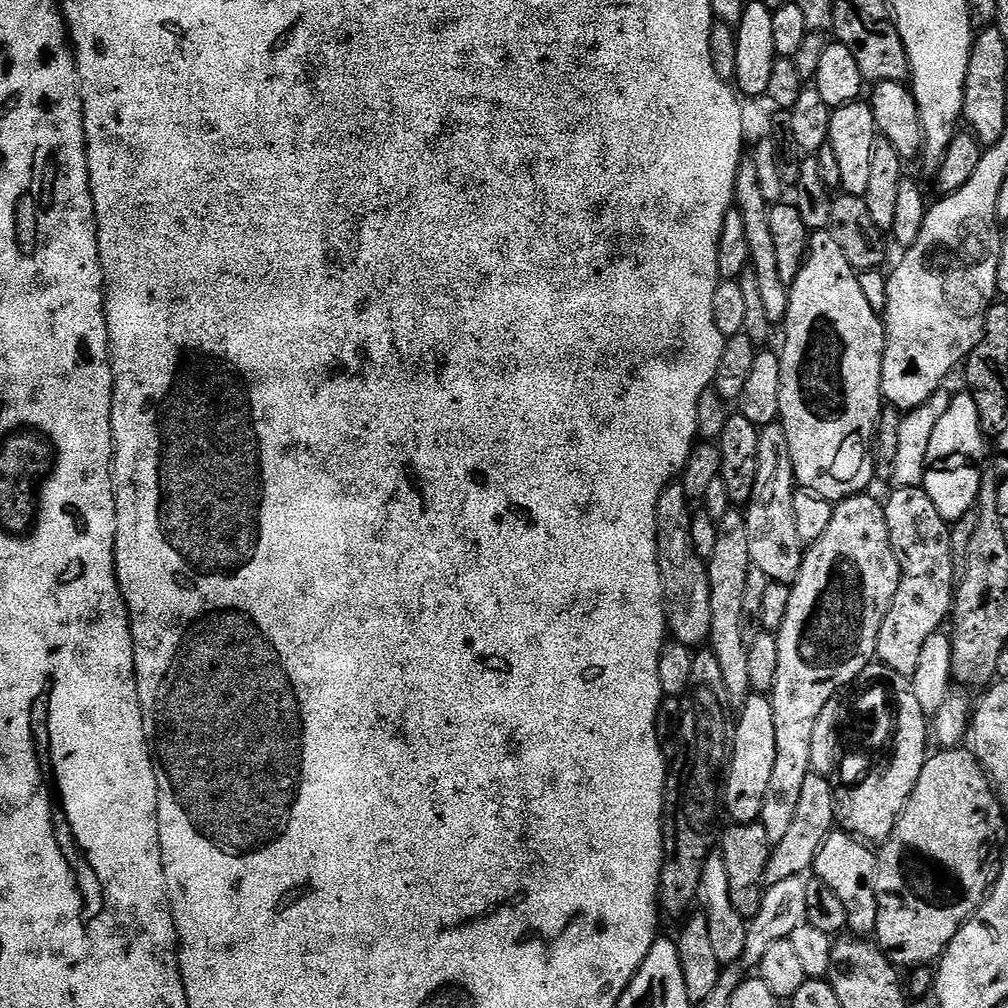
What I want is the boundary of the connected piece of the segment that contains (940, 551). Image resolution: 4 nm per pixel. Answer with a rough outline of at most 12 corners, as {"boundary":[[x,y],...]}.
{"boundary":[[923,490],[883,501],[900,567],[876,657],[911,677],[954,599],[952,529]]}

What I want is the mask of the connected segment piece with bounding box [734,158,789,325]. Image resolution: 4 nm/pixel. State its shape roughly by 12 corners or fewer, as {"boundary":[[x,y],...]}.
{"boundary":[[740,161],[734,208],[749,243],[756,296],[770,323],[788,313],[758,166]]}

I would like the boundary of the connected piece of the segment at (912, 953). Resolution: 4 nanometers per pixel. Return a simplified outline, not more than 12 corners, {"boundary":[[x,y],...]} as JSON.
{"boundary":[[975,751],[929,755],[878,848],[874,940],[939,961],[998,872]]}

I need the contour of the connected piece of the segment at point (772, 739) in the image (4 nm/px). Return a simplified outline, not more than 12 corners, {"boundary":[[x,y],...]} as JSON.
{"boundary":[[771,699],[739,705],[722,808],[755,824],[778,758]]}

